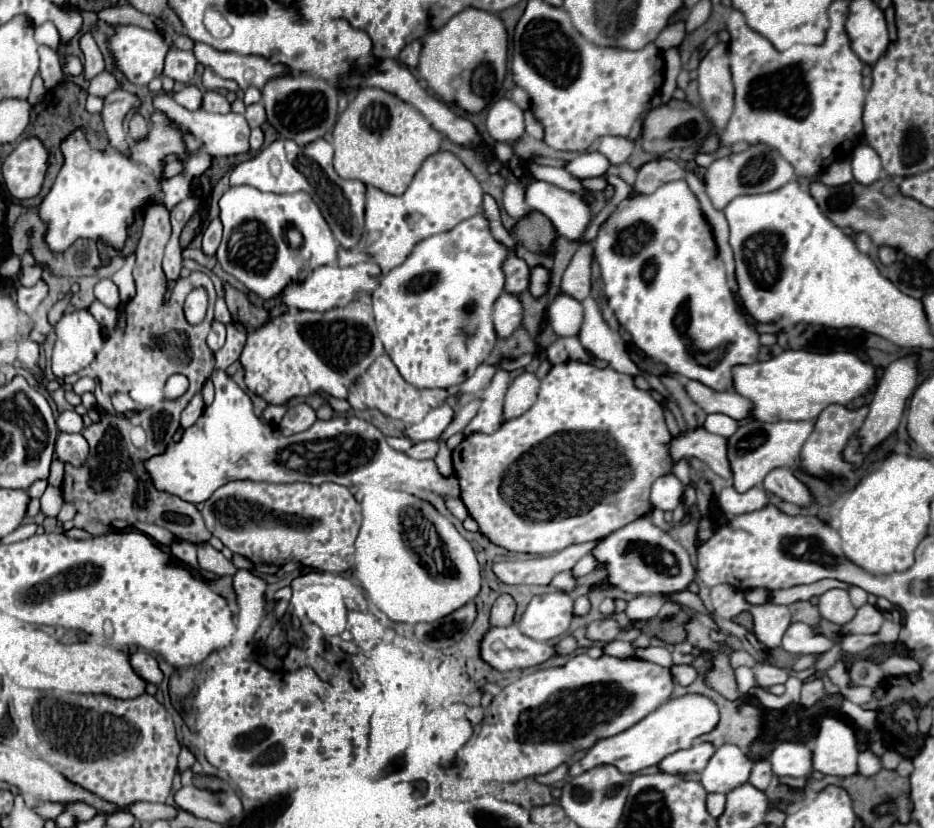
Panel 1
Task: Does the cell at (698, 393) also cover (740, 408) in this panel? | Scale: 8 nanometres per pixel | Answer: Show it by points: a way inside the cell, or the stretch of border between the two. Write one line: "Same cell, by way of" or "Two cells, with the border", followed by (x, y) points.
Same cell, by way of (719, 398)

